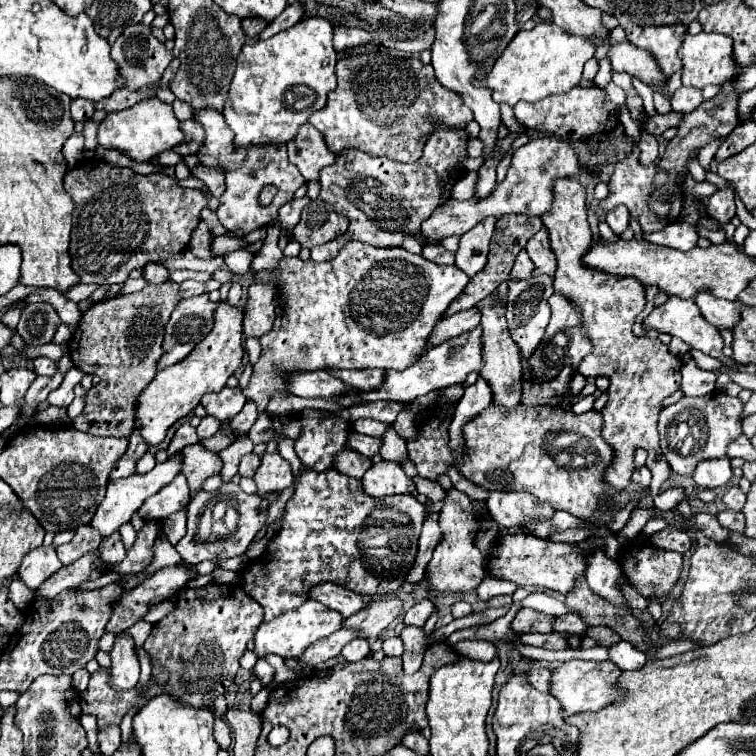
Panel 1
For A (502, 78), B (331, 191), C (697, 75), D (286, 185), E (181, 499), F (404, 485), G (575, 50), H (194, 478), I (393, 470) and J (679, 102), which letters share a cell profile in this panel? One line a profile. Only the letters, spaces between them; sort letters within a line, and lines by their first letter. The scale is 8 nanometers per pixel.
A G
B
C
D
E
F I
H
J

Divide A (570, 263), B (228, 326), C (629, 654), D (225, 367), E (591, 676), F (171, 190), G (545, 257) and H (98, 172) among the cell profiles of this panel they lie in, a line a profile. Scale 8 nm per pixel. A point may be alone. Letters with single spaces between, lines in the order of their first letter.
A
B D
C
E
F H
G

